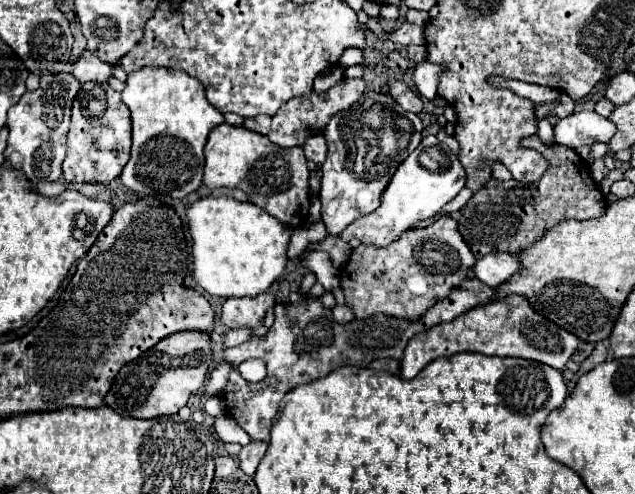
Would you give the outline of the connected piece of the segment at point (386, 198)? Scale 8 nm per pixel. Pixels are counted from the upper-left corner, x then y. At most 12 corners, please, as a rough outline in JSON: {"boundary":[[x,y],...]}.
{"boundary":[[426,136],[376,212],[342,240],[388,246],[466,184],[458,156]]}

